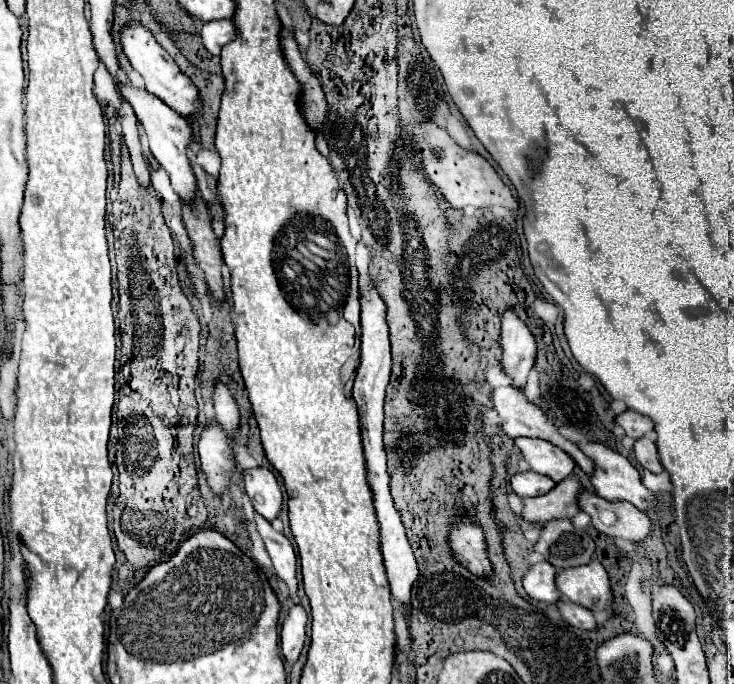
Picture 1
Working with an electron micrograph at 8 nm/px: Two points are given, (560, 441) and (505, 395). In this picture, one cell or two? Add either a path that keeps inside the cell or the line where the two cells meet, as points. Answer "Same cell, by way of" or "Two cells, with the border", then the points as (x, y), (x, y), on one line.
Same cell, by way of (528, 420)

